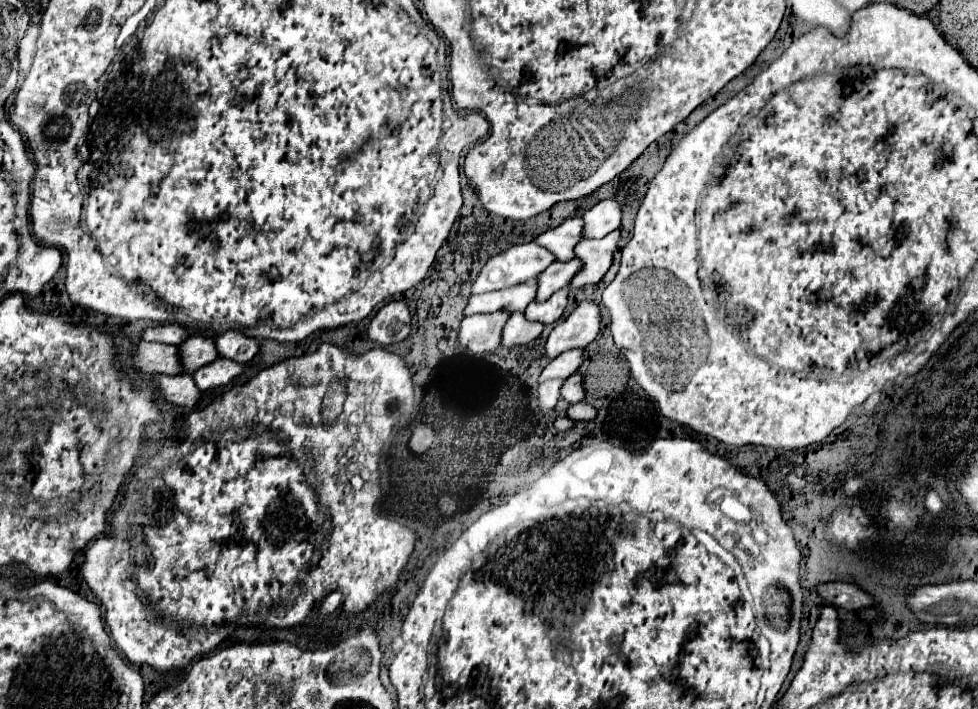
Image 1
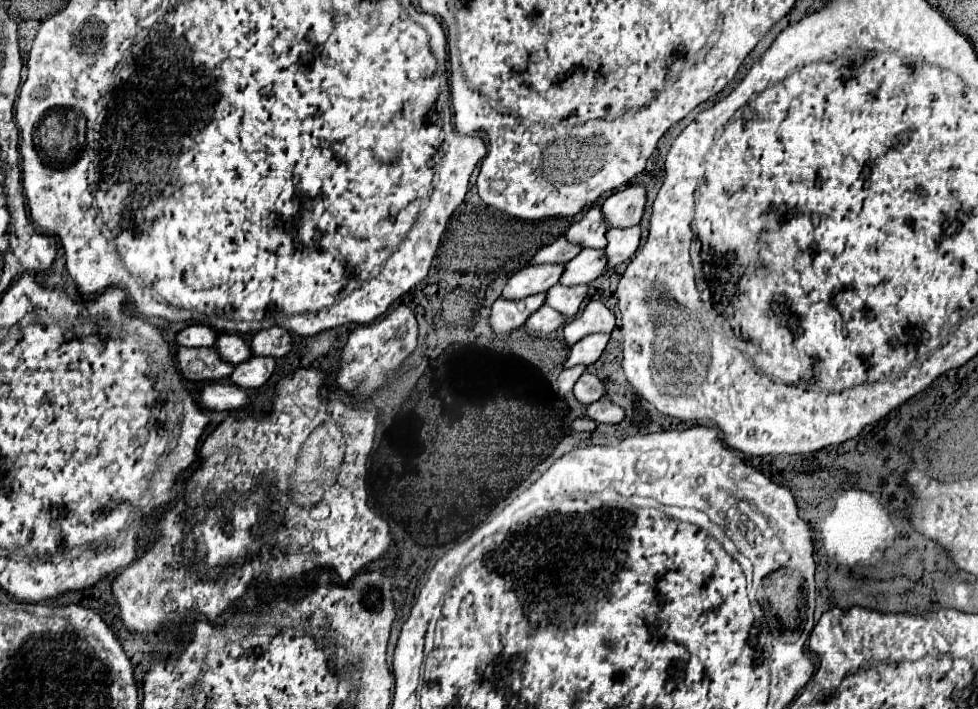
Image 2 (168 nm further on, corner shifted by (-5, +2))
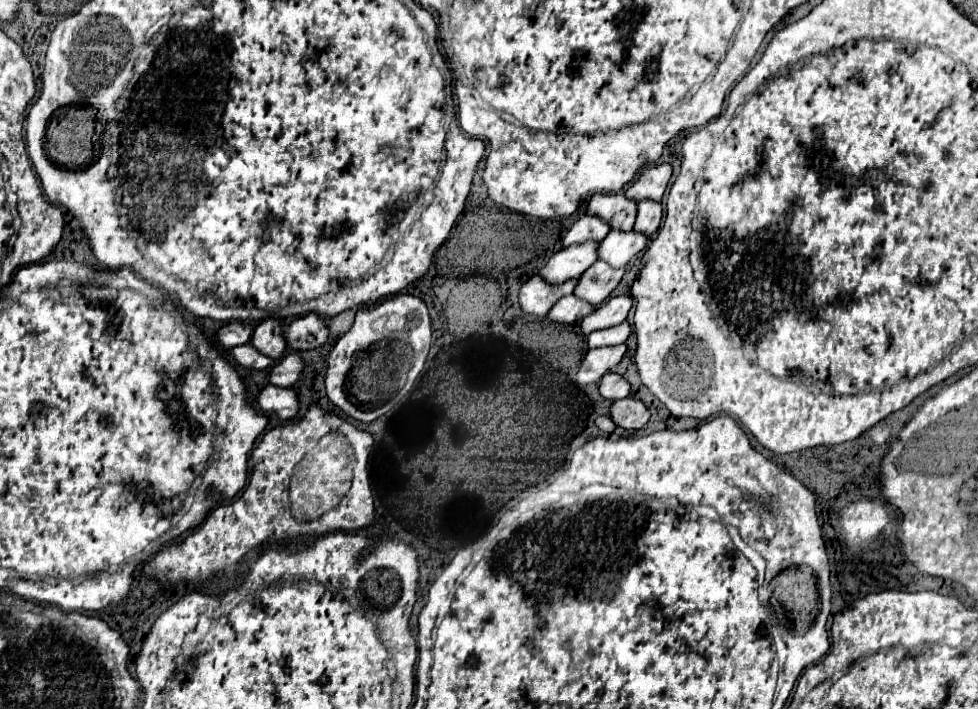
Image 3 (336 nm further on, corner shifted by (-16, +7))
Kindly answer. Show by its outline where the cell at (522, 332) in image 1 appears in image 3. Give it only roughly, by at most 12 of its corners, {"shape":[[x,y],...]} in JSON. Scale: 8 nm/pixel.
{"shape":[[576,296],[560,298],[548,318],[574,324],[594,312]]}

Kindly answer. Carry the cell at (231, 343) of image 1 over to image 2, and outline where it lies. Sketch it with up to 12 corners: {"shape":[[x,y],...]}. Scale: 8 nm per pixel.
{"shape":[[283,327],[259,331],[251,339],[255,355],[283,357],[291,333]]}

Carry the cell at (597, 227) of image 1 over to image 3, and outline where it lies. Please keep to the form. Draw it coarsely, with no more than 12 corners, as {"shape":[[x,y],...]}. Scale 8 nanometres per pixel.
{"shape":[[668,164],[648,166],[626,188],[626,198],[662,200]]}

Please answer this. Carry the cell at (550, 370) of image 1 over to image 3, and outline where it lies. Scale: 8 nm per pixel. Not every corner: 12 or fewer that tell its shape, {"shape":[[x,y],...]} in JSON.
{"shape":[[630,324],[588,334],[588,348],[624,344]]}

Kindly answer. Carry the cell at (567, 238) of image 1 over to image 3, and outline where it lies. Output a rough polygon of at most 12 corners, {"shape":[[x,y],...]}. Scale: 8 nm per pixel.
{"shape":[[624,192],[594,194],[588,214],[632,230],[636,202]]}

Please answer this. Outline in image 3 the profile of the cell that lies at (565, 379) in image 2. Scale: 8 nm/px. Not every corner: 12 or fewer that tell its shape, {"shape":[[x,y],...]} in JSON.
{"shape":[[626,344],[596,348],[578,370],[578,384],[596,384],[626,354]]}

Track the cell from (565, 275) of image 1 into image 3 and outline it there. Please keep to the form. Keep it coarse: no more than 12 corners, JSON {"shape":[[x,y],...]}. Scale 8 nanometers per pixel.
{"shape":[[612,230],[598,246],[598,260],[626,266],[648,238]]}

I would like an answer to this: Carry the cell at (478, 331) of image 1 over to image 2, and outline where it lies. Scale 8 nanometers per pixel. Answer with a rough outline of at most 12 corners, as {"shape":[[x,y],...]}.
{"shape":[[545,293],[491,307],[493,331],[521,327],[545,303]]}

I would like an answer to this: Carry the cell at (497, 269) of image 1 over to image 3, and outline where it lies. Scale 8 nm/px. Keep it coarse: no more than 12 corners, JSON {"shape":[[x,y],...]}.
{"shape":[[586,214],[568,230],[562,248],[602,242],[610,226]]}

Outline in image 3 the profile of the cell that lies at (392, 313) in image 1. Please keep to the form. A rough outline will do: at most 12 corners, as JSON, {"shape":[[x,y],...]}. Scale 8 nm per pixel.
{"shape":[[360,308],[328,358],[330,402],[360,422],[422,372],[428,308]]}

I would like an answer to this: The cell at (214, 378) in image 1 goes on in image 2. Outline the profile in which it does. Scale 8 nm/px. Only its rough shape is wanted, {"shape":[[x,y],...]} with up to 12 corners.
{"shape":[[251,357],[229,377],[243,389],[257,389],[275,369],[273,357]]}

